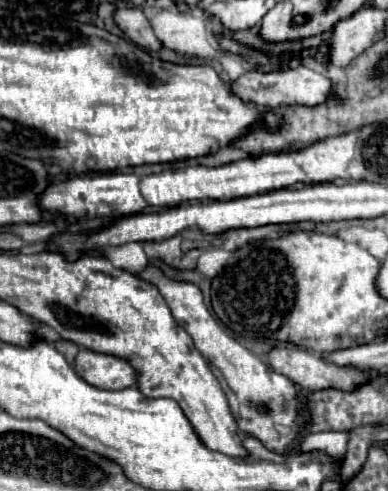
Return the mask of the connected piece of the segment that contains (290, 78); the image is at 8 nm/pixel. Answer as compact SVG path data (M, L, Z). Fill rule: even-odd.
M306 59L297 65L289 67L279 67L279 71L259 71L251 69L245 71L239 79L231 81L231 91L239 95L245 103L255 103L257 107L285 107L285 105L319 105L327 101L331 93L331 81L318 72L317 64L313 59Z

